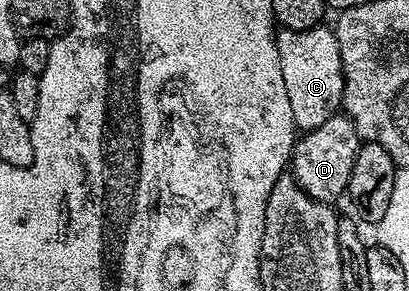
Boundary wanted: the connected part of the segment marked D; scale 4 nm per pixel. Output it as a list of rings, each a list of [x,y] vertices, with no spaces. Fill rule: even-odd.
[[[338,114],[327,118],[323,126],[308,129],[296,137],[291,157],[291,175],[305,193],[313,200],[332,205],[346,195],[351,178],[351,166],[355,166],[355,154],[363,141],[357,135],[351,118]],[[293,168],[293,169],[292,169]]]

